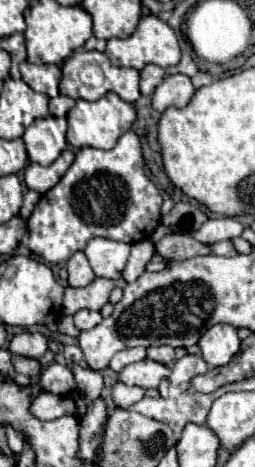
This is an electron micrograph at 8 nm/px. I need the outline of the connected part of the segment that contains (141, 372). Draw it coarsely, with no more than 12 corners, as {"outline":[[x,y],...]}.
{"outline":[[149,358],[125,366],[117,380],[157,388],[169,376],[165,364]]}

